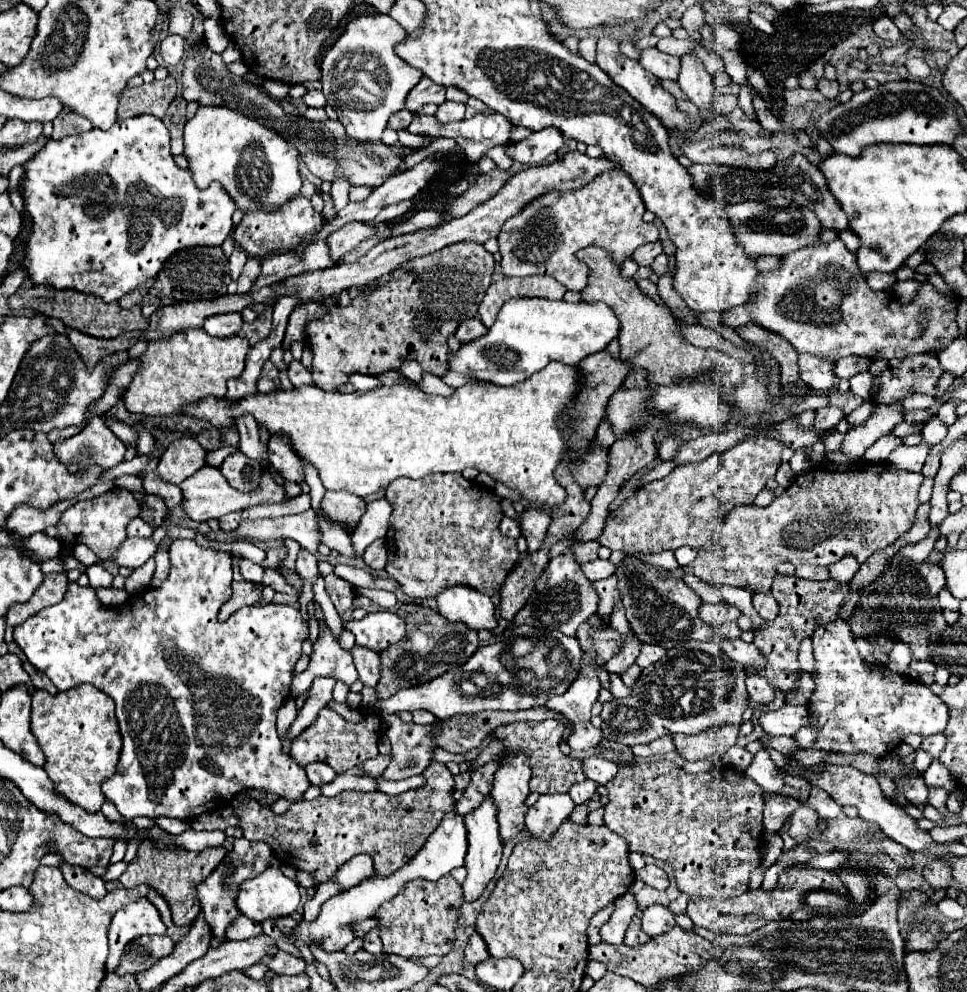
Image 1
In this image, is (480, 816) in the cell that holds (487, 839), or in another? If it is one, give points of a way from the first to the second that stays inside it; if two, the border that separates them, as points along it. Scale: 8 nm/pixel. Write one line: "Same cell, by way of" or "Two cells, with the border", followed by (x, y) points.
Same cell, by way of (482, 828)

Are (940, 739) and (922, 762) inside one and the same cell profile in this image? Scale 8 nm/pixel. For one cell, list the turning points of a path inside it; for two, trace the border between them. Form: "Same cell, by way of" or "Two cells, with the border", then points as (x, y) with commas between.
Two cells, with the border (921, 747), (922, 750), (928, 752), (930, 756), (933, 756), (933, 759)

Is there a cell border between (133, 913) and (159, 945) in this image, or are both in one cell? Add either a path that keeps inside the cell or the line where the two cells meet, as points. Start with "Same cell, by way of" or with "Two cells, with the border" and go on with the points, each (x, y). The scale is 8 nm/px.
Two cells, with the border (116, 971), (116, 968), (120, 963), (121, 955), (125, 952), (126, 944), (129, 944), (132, 940), (138, 939), (140, 936), (143, 935), (166, 935)

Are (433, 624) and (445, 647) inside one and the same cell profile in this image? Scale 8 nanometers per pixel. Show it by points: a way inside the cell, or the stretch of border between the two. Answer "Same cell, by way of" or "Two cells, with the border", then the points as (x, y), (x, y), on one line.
Same cell, by way of (437, 638)

